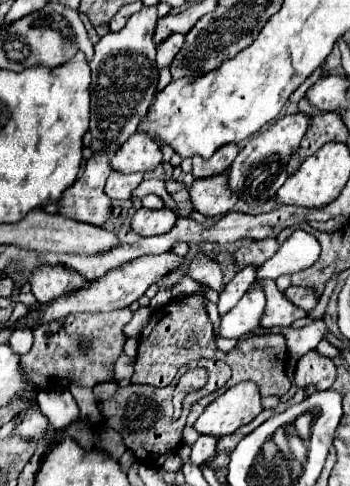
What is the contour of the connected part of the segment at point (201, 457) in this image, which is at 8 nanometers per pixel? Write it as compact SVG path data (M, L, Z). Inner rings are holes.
M200 436L200 438L196 440L196 444L192 446L190 458L192 458L192 462L194 462L196 466L200 466L200 464L204 464L204 460L208 460L208 458L214 454L214 450L216 450L216 438Z

